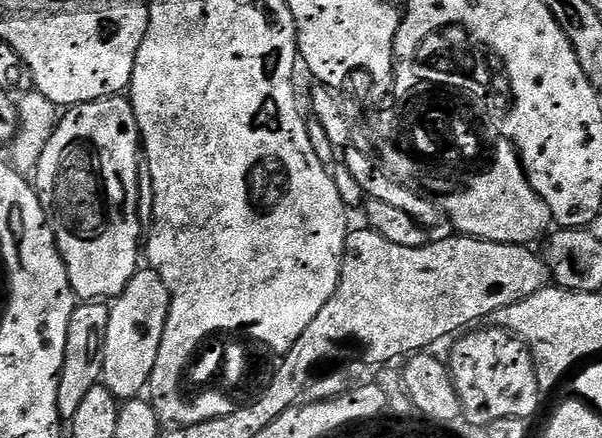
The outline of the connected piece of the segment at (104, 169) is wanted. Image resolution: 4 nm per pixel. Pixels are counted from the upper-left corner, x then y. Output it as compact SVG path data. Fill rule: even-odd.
M116 96L114 98L102 98L86 102L80 106L72 106L66 111L67 114L58 119L57 125L49 144L45 144L45 152L41 152L41 160L33 171L33 185L39 193L41 208L47 217L47 223L51 225L52 232L55 233L55 243L59 246L59 251L63 257L63 263L69 276L69 284L73 288L76 299L79 300L115 300L120 294L125 292L126 286L136 271L141 266L141 239L145 234L145 226L139 223L139 174L141 178L141 139L139 137L139 125L137 116L131 107L130 97Z

